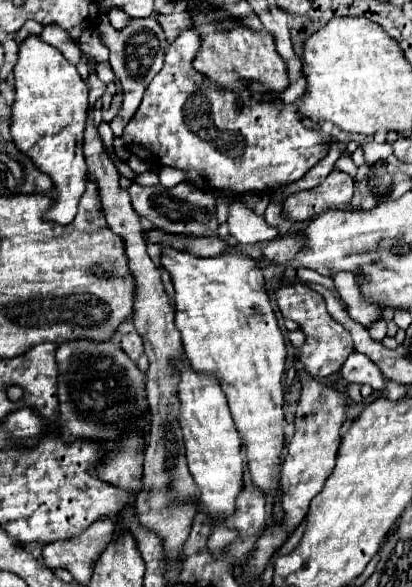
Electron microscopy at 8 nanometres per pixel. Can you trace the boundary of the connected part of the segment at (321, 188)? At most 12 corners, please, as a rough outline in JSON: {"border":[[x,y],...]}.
{"border":[[333,170],[319,186],[291,194],[283,210],[311,220],[353,198],[353,178]]}

